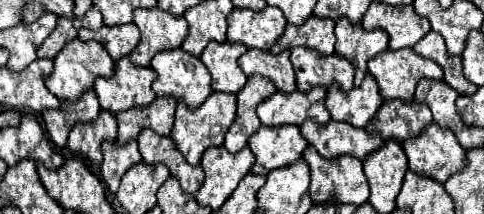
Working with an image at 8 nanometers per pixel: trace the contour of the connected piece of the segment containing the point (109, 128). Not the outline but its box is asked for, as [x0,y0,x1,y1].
[68,111,116,169]

